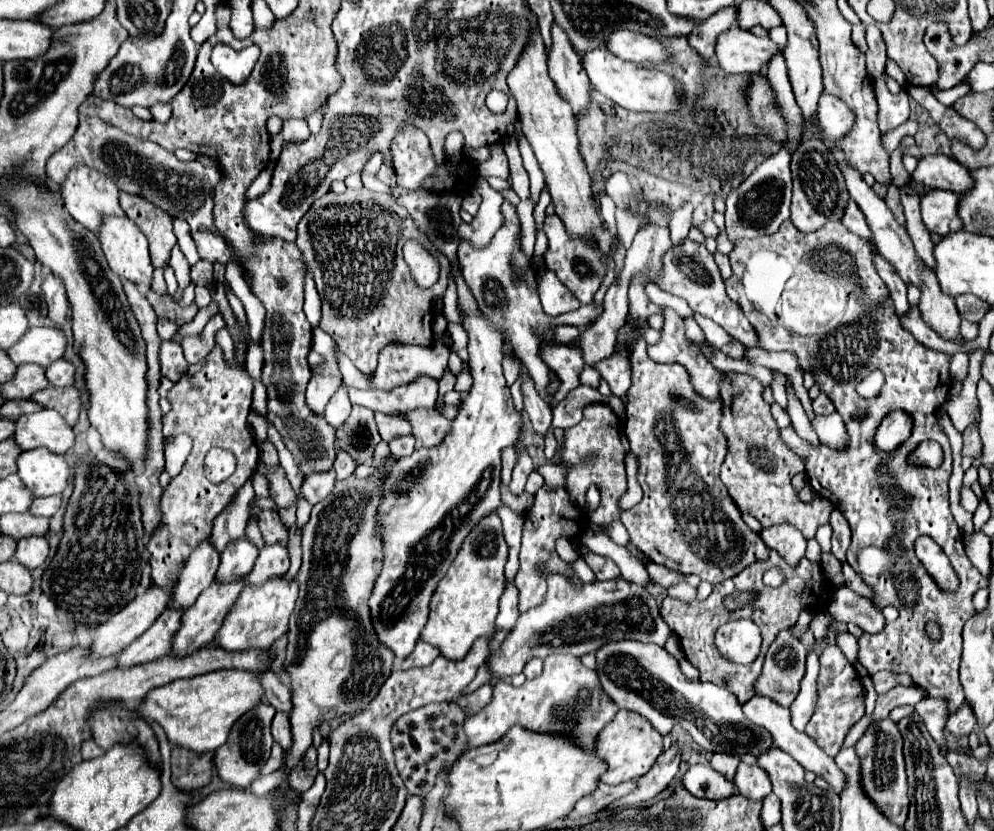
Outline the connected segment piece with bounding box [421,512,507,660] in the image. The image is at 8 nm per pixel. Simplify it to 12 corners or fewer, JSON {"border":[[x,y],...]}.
{"border":[[477,522],[431,598],[421,640],[461,660],[493,634],[507,544]]}

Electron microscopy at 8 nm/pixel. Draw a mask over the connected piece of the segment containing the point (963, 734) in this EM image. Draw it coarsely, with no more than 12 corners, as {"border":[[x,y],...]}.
{"border":[[967,702],[945,722],[945,730],[965,740],[975,728]]}

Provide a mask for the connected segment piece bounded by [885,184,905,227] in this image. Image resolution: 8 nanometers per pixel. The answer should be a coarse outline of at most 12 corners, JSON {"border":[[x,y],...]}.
{"border":[[888,187],[885,203],[897,222],[905,227],[900,189]]}

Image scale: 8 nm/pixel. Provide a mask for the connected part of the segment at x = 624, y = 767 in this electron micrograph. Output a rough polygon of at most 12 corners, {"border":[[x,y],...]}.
{"border":[[631,710],[599,732],[601,782],[639,778],[663,752],[663,736]]}

